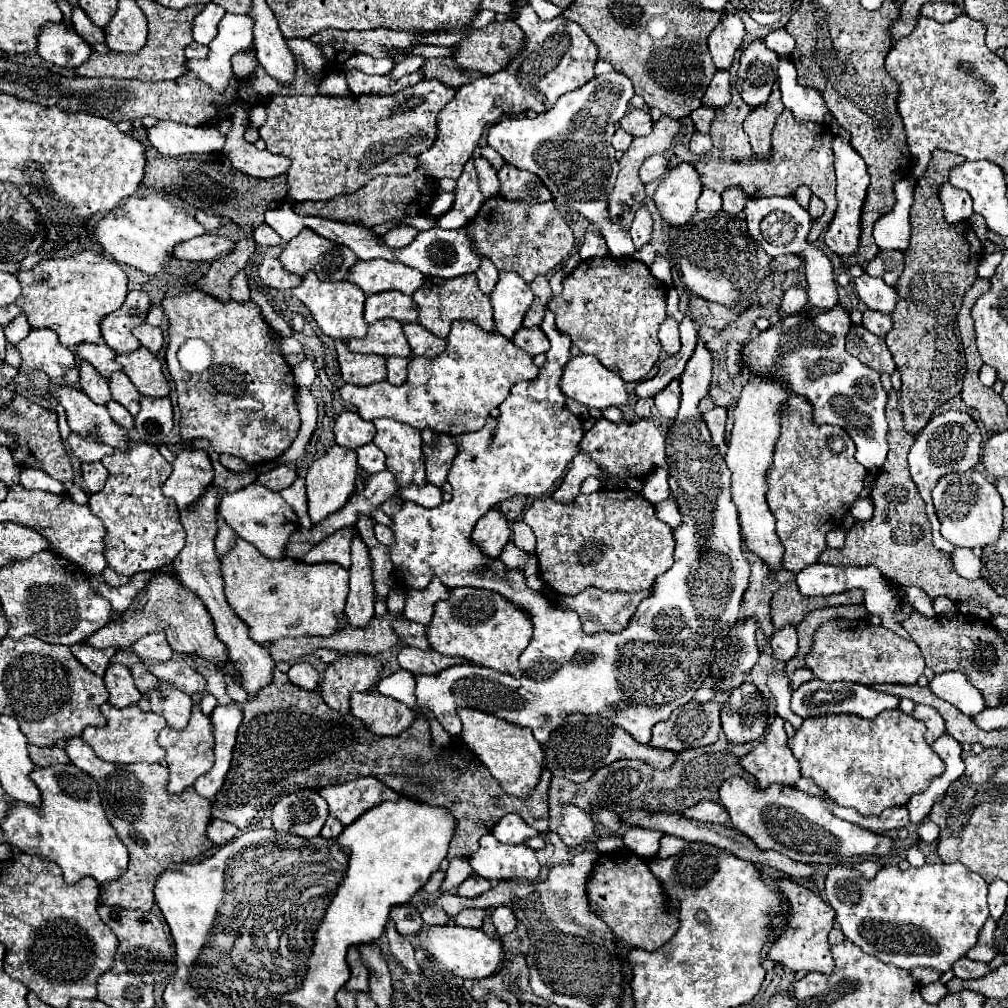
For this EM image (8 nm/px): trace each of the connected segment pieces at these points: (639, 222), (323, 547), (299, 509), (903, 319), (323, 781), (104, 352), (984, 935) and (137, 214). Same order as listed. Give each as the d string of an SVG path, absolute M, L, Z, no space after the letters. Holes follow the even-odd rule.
M641 204L641 208L639 208L637 214L635 214L635 220L633 220L633 224L631 224L631 238L633 238L635 248L641 248L643 244L649 242L649 238L651 238L651 228L653 228L651 212L647 210L645 204Z
M343 528L331 534L329 538L321 540L317 546L313 546L303 560L307 564L319 564L319 562L337 562L343 568L349 568L349 552L353 542L353 528Z
M297 478L289 488L283 488L281 492L279 492L289 504L291 504L291 508L295 510L295 514L299 516L299 524L303 526L303 528L313 528L313 524L311 524L311 518L309 518L309 514L307 514L307 494L305 494L305 482L301 480L301 478Z
M935 150L931 154L931 162L927 166L927 172L923 178L917 180L915 184L915 202L911 206L911 238L909 238L909 248L905 250L905 270L895 286L899 292L899 306L895 308L893 314L893 328L891 334L885 336L889 352L893 352L893 360L897 368L901 370L901 390L899 390L899 404L903 412L903 424L905 432L911 436L919 434L929 418L933 416L933 410L937 410L941 404L951 400L961 392L961 384L967 372L967 360L965 360L965 350L959 342L959 328L957 328L957 312L961 310L963 298L967 294L967 288L977 280L977 266L981 262L981 256L985 256L983 244L975 236L973 228L969 222L959 222L959 224L949 224L943 214L943 206L939 202L939 186L949 182L949 172L951 168L967 162L959 154L951 154L945 150Z
M275 670L271 684L261 688L243 704L243 722L239 726L237 744L233 750L235 760L231 762L223 792L217 794L213 802L213 818L227 820L237 828L247 828L265 816L261 812L271 798L279 796L281 792L329 786L331 780L337 780L335 784L343 784L347 780L373 776L401 796L449 808L457 818L457 834L451 840L451 846L459 852L459 856L475 854L479 850L479 838L491 832L505 812L519 814L527 824L535 826L541 834L547 834L547 790L551 784L551 772L547 772L547 768L541 772L539 784L529 798L521 800L505 794L505 790L499 786L499 782L495 782L491 772L481 762L473 762L459 772L457 768L451 768L451 762L441 758L441 754L449 752L451 748L453 746L431 750L431 732L425 716L419 716L399 736L375 736L355 716L343 716L331 710L319 692L293 686L293 682L287 680L287 674ZM493 798L501 798L505 806L495 806L491 802Z
M83 343L76 348L75 358L77 368L80 360L87 360L97 368L99 374L109 378L113 372L121 370L121 366L115 362L115 352L107 344Z
M987 918L981 934L979 934L979 942L975 948L971 948L967 952L967 956L971 960L979 960L979 962L991 962L997 956L997 948L995 948L995 920Z
M151 195L147 198L131 196L125 204L117 206L95 224L91 240L99 242L115 262L131 264L143 272L156 275L167 267L168 256L172 254L175 244L201 234L205 234L205 228L199 226L191 214L187 214L183 208L174 206L162 196Z

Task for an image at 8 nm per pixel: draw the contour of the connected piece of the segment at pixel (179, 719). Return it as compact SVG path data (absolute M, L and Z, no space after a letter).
M159 682L155 690L151 690L149 696L151 710L167 720L167 726L175 730L183 730L189 722L193 700L189 694L177 690L169 682Z

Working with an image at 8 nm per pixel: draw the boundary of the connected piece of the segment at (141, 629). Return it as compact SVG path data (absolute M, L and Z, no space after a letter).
M163 574L155 576L143 588L143 592L139 592L133 606L125 612L123 618L113 620L107 626L103 626L87 642L97 648L109 648L109 646L127 648L127 646L131 646L131 642L143 638L143 634L149 634L151 630L159 630L159 626L163 626L163 630L167 630L167 640L175 652L189 654L189 656L199 654L199 658L205 658L207 662L225 668L227 676L231 676L233 682L241 684L241 674L235 668L235 664L227 658L227 648L223 646L223 642L215 636L211 616L209 616L207 608L203 606L203 602L199 602L199 598L195 598L195 594L189 594L189 590L185 590L179 582L175 582L173 578L167 578Z

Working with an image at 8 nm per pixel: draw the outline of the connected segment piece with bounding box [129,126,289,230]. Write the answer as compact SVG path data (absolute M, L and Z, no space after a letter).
M143 126L133 128L129 132L147 148L147 164L143 184L155 192L163 192L171 198L181 200L193 210L203 210L215 216L227 216L243 230L253 230L263 224L263 216L267 210L281 208L287 196L287 176L263 180L251 178L231 166L223 152L217 154L185 154L185 156L161 156L147 140L147 130Z

